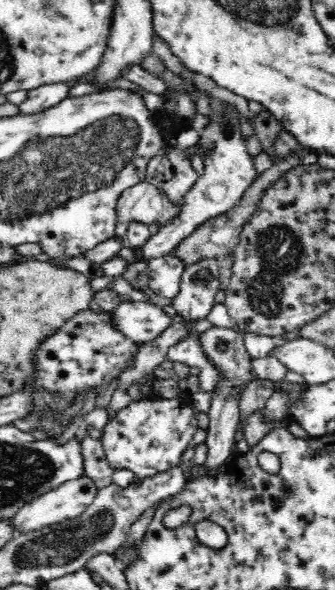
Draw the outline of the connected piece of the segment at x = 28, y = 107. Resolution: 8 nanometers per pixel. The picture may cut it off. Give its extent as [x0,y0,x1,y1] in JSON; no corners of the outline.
[18,83,71,115]

